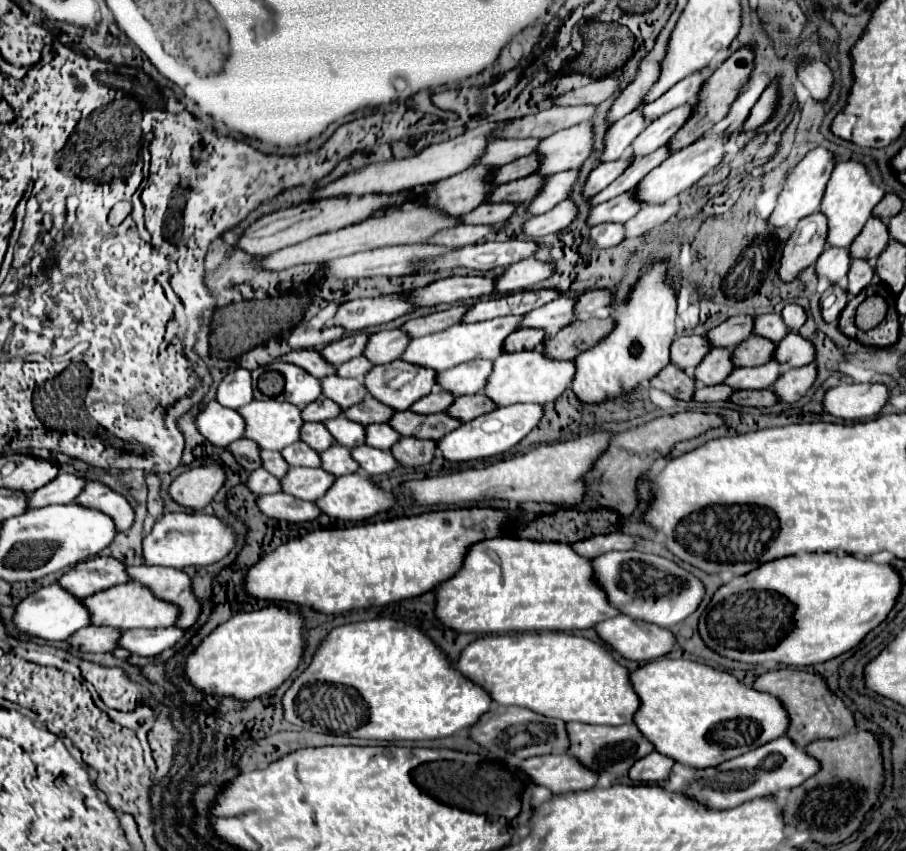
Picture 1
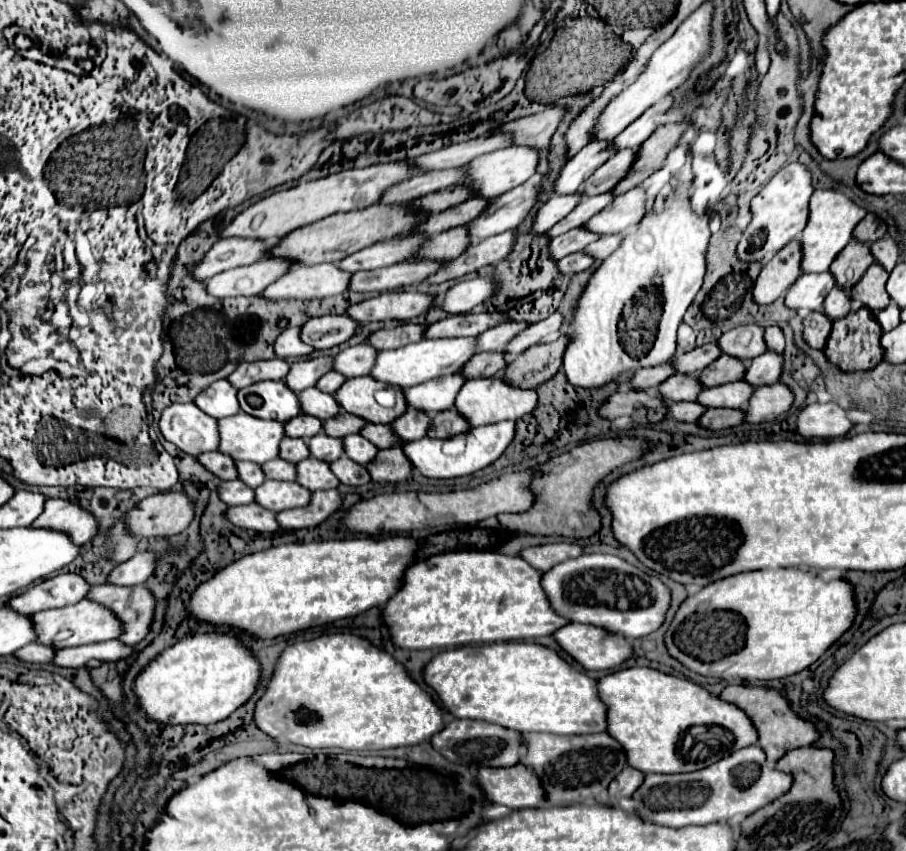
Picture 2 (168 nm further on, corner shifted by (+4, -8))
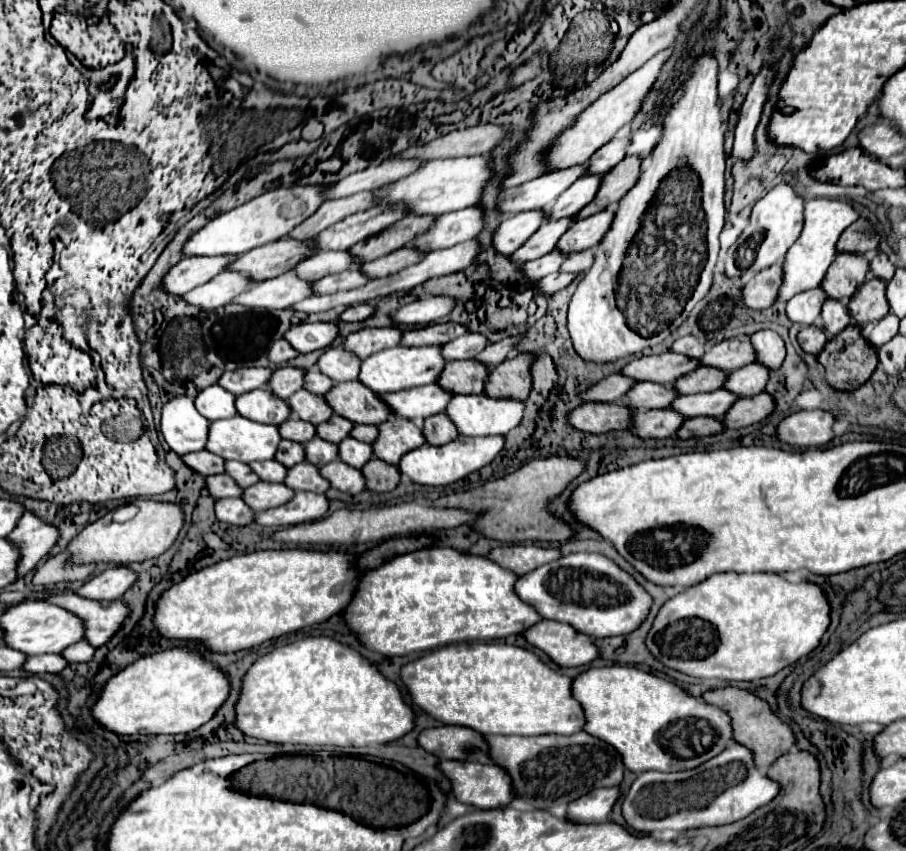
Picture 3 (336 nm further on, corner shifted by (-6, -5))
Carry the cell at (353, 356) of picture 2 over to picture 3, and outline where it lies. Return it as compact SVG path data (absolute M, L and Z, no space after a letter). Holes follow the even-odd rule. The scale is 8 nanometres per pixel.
M336 347L336 349L328 349L322 353L322 357L318 359L318 367L324 375L328 375L330 379L334 379L336 383L340 381L354 381L358 379L358 369L360 369L360 359L354 357L354 353L350 353L344 347Z

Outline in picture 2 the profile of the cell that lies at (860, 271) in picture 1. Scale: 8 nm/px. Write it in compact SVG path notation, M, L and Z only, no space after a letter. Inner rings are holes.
M832 288L830 294L826 296L824 300L824 308L822 312L830 318L830 320L838 320L838 318L844 318L848 316L850 312L850 294L842 288Z

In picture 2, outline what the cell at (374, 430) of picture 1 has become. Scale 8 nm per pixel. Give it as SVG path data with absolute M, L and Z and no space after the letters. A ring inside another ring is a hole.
M352 434L352 436L342 438L342 444L344 444L344 454L362 466L366 466L378 452L376 446L368 444L368 440L364 440L360 434Z

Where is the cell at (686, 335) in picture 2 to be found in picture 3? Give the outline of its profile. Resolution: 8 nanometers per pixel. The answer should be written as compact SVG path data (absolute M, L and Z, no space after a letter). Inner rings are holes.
M686 335L686 337L680 337L680 339L674 341L672 351L682 353L682 355L688 355L688 357L696 357L696 359L700 359L702 353L704 353L704 345L702 345L696 337Z

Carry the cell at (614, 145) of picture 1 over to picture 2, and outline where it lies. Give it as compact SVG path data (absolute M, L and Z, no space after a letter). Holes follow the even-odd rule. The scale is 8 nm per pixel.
M590 142L586 144L574 158L570 158L564 168L560 170L558 178L554 180L552 192L554 194L574 194L578 192L580 184L608 160L614 152L608 152L608 142Z

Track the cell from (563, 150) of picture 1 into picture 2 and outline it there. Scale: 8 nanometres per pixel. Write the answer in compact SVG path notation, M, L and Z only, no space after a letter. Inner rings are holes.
M508 146L508 148L494 150L494 152L488 152L488 154L482 154L482 156L476 156L474 160L470 160L460 186L470 188L474 198L496 198L496 196L508 192L510 188L524 184L532 174L536 174L536 166L538 166L538 152L534 148Z

